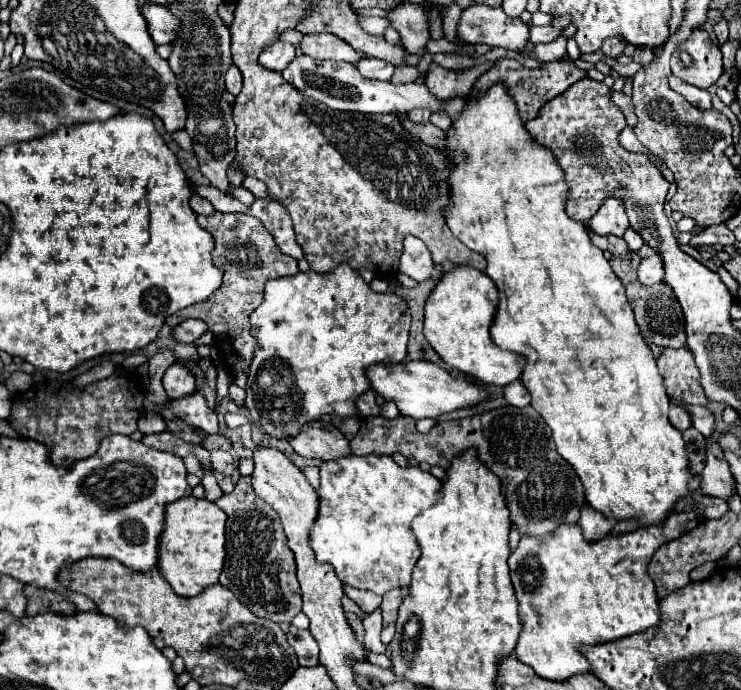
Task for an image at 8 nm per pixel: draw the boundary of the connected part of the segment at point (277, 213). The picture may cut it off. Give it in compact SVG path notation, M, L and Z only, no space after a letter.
M227 196L227 212L245 212L259 218L267 232L271 232L283 254L293 256L295 260L301 260L305 256L303 248L295 240L291 218L287 216L287 210L279 202L269 198L255 198L255 202L247 206L233 196Z

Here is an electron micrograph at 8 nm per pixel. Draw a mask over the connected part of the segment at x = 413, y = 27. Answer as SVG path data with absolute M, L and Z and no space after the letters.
M403 2L399 8L389 12L391 26L399 32L401 44L407 52L421 56L425 44L431 40L429 26L427 26L427 10L423 6Z

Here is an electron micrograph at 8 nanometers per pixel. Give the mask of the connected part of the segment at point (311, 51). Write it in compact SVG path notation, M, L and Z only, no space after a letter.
M305 34L301 48L307 56L313 56L317 60L347 60L359 64L365 58L363 52L351 48L351 44L343 42L335 34Z

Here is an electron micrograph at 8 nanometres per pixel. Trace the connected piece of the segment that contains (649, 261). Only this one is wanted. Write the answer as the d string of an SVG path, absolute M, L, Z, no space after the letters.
M653 254L649 258L643 258L639 264L639 282L645 286L651 286L655 282L663 280L663 260L659 254Z

